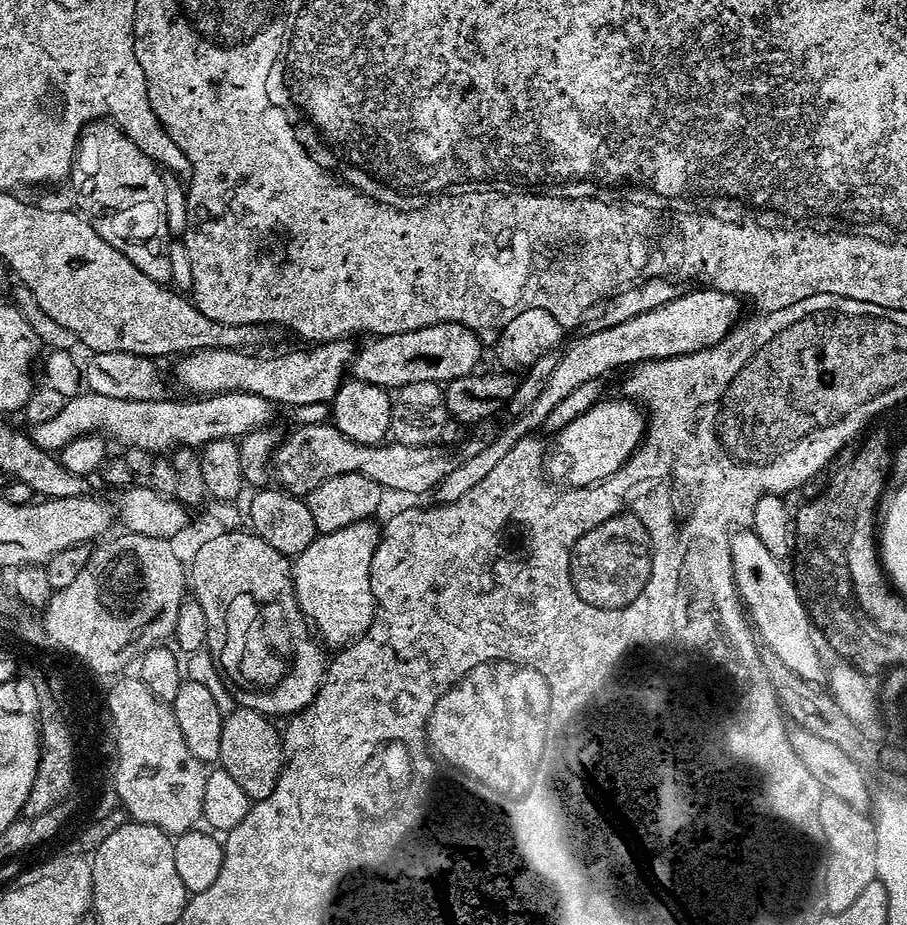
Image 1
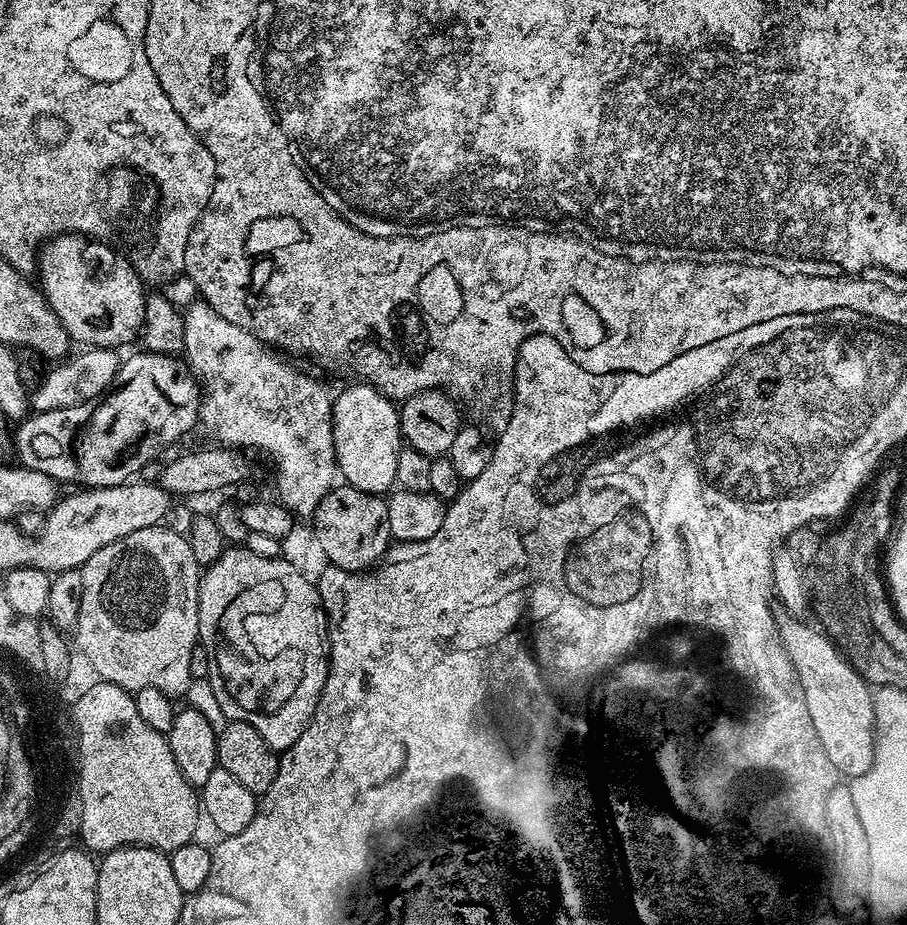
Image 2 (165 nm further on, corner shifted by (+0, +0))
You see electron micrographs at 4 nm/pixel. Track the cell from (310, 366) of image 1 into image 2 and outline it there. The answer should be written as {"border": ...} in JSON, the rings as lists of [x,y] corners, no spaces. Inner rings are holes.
{"border":[[[139,351],[121,363],[114,382],[95,400],[49,412],[33,411],[19,421],[14,428],[14,448],[16,444],[19,463],[57,482],[69,480],[76,484],[72,486],[109,488],[129,483],[146,462],[160,460],[175,440],[182,439],[192,427],[197,427],[202,389],[187,363],[176,356]]]}

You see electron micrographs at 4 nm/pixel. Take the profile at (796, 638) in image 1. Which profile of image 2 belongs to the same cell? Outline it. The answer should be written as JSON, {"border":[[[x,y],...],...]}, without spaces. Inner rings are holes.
{"border":[[[800,618],[787,619],[779,621],[780,640],[798,674],[802,694],[806,694],[806,710],[810,710],[810,722],[814,722],[826,758],[830,758],[841,777],[855,778],[866,774],[874,762],[876,749],[873,689],[819,627],[811,628]]]}

